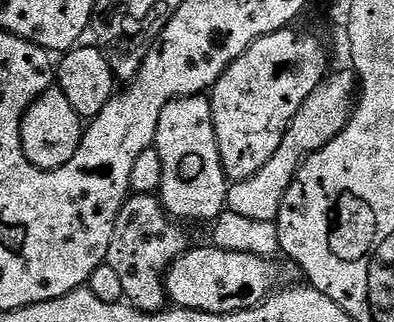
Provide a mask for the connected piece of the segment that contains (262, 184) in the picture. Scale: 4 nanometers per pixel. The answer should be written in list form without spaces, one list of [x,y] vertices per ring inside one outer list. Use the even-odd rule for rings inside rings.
[[[336,74],[331,87],[330,81],[325,77],[307,96],[306,102],[299,108],[298,114],[283,136],[282,145],[278,147],[262,171],[248,181],[235,182],[229,186],[228,205],[231,212],[245,216],[246,219],[263,222],[276,221],[279,218],[281,204],[305,158],[328,146],[351,121],[354,105],[353,102],[350,103],[350,93],[352,91],[353,94],[354,89],[348,86],[347,75]]]

